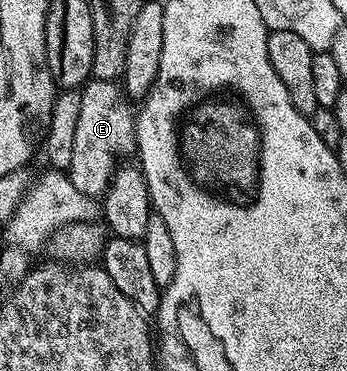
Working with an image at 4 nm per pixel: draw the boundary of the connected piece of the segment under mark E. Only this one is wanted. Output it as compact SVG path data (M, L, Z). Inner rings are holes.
M90 78L81 91L79 129L75 129L75 145L67 172L71 182L83 194L104 196L124 155L132 156L137 149L135 111L124 90L116 82Z

